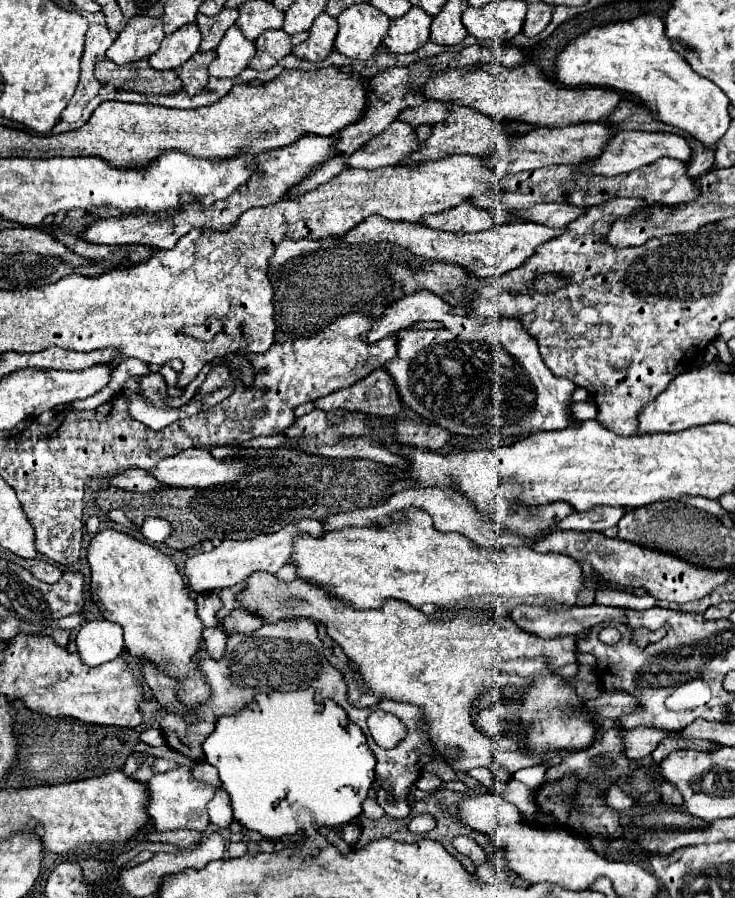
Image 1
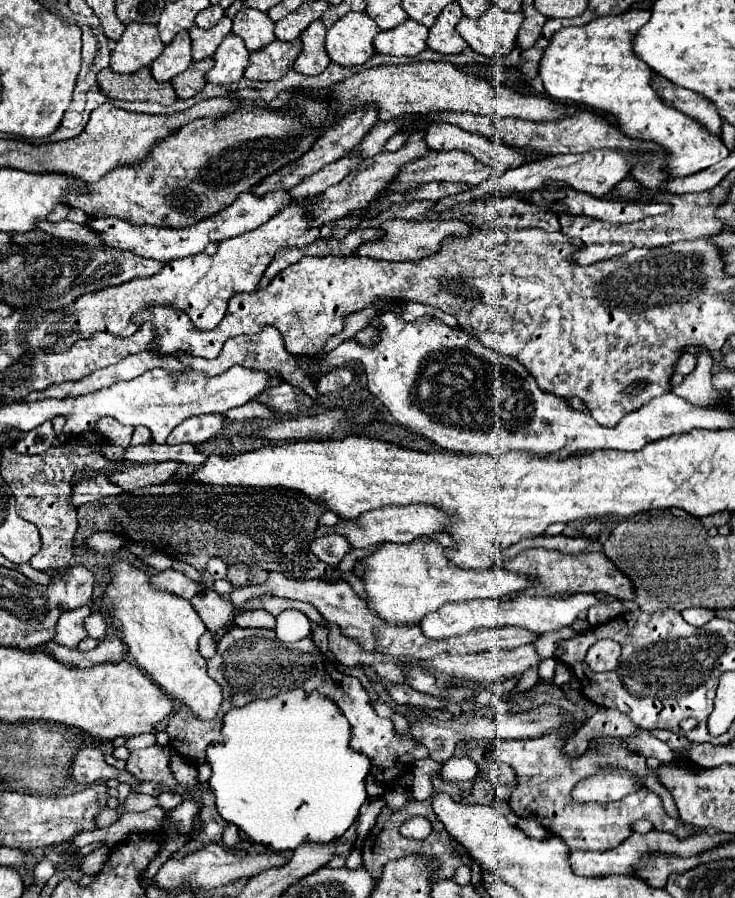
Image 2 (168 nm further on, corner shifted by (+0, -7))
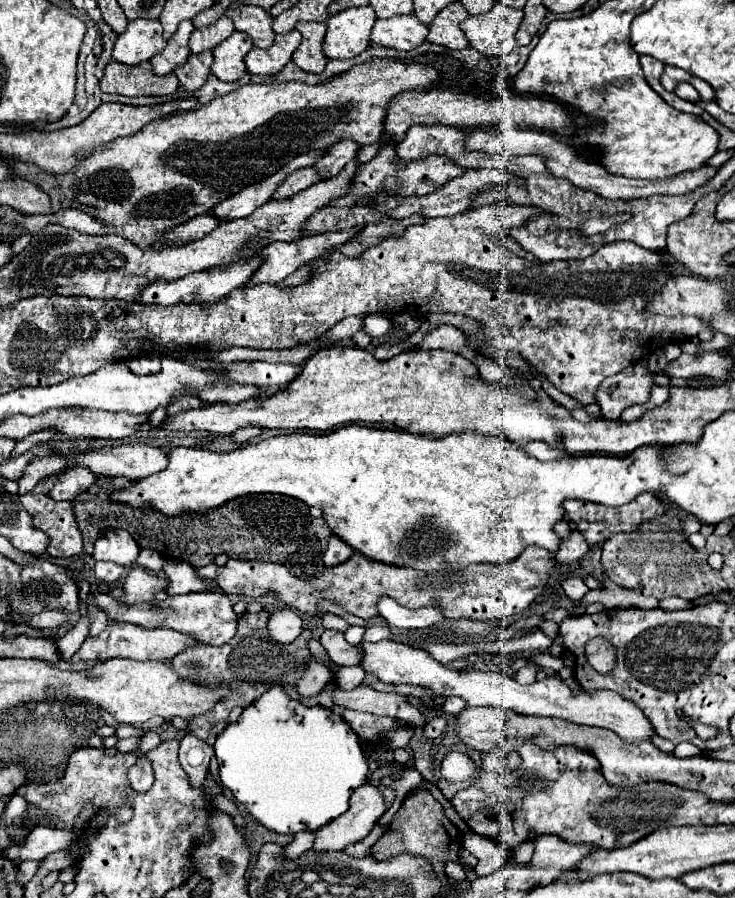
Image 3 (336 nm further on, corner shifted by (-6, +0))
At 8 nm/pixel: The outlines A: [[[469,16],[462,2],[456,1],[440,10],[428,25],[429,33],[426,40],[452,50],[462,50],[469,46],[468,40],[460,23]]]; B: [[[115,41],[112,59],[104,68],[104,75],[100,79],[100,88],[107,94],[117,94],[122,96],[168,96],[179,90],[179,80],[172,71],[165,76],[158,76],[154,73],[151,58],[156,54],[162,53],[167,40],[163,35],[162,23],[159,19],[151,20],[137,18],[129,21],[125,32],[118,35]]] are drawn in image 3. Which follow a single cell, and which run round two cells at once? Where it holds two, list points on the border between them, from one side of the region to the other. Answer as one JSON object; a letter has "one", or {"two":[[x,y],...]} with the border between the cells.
{"A":"one","B":{"two":[[113,61],[125,64],[137,64],[141,61],[148,61]]}}

